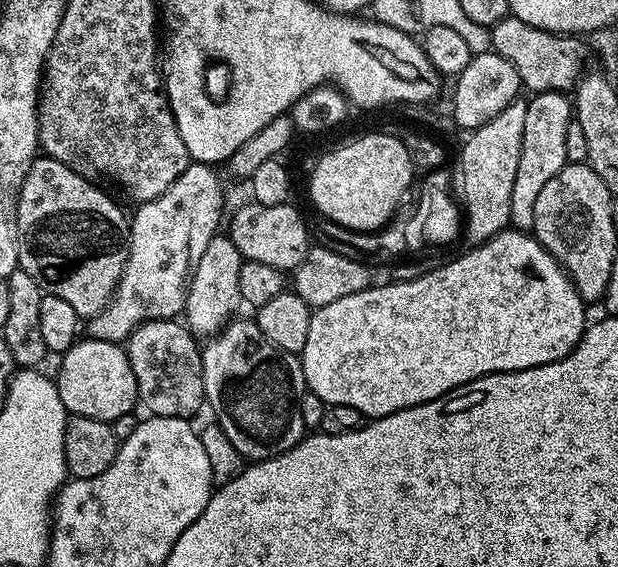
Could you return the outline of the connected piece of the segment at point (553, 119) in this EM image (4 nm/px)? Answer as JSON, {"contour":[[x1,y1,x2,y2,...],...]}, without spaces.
{"contour":[[540,91,527,102,524,113,524,137,520,141,520,166,516,168,516,182,512,185,512,209,510,222,517,230,529,232,534,226,536,217,536,197,540,197,544,185,560,173,560,169,567,164,565,141,568,138,568,127,572,122,572,103,563,92]]}

